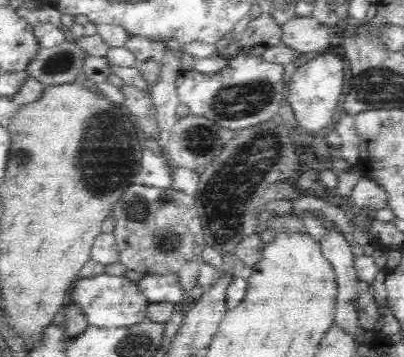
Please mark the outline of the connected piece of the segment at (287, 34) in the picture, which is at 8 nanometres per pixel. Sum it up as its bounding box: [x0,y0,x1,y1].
[281,16,333,54]

